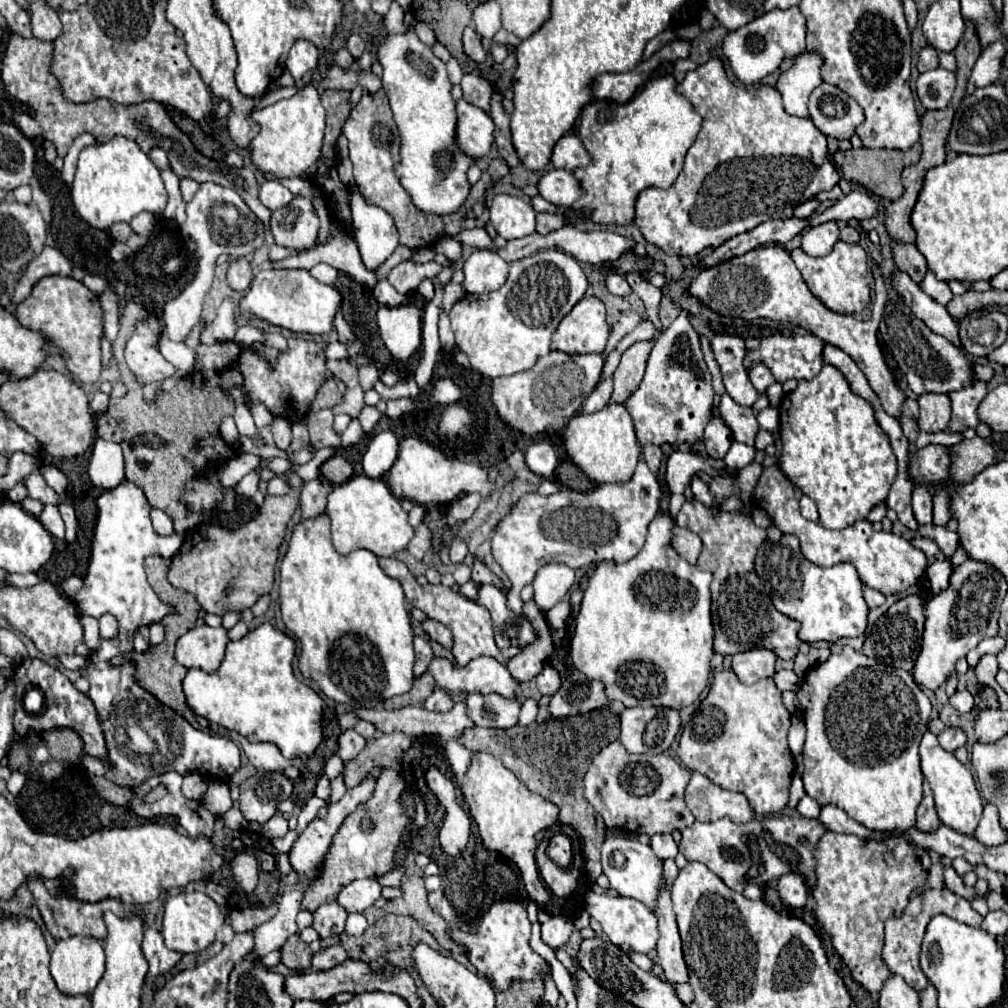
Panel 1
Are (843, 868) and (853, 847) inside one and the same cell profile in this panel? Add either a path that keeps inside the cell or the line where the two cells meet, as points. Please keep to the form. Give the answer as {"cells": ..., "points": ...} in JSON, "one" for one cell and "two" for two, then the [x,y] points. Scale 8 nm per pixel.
{"cells":"one","points":[[845,857]]}

